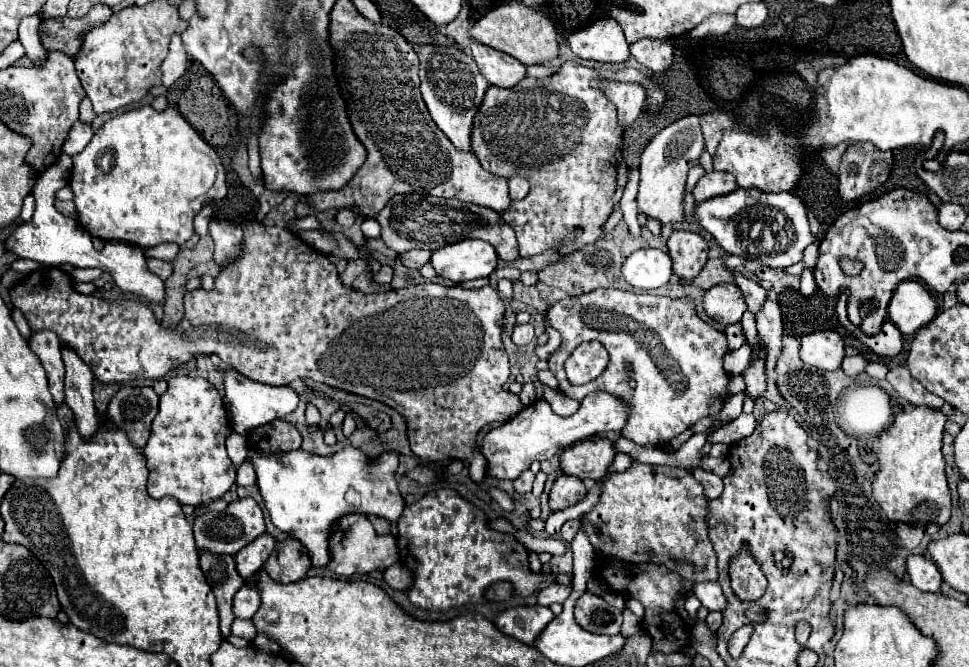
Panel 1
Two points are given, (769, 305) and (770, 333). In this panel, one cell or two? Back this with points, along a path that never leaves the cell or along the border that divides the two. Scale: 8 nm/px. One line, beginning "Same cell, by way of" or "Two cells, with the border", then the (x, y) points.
Same cell, by way of (776, 325)

